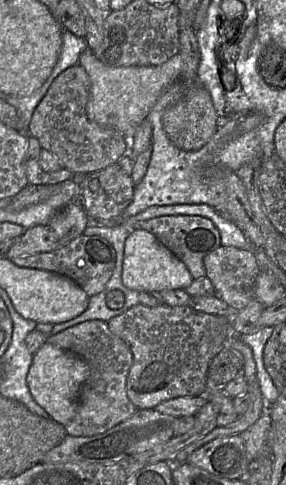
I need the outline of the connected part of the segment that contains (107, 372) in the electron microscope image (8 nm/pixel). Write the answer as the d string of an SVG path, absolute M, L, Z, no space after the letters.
M88 320L79 323L49 336L47 343L77 355L90 369L80 390L76 413L65 425L68 435L92 436L103 433L130 418L138 410L126 391L127 376L133 363L132 352L125 341L109 330L107 322Z

